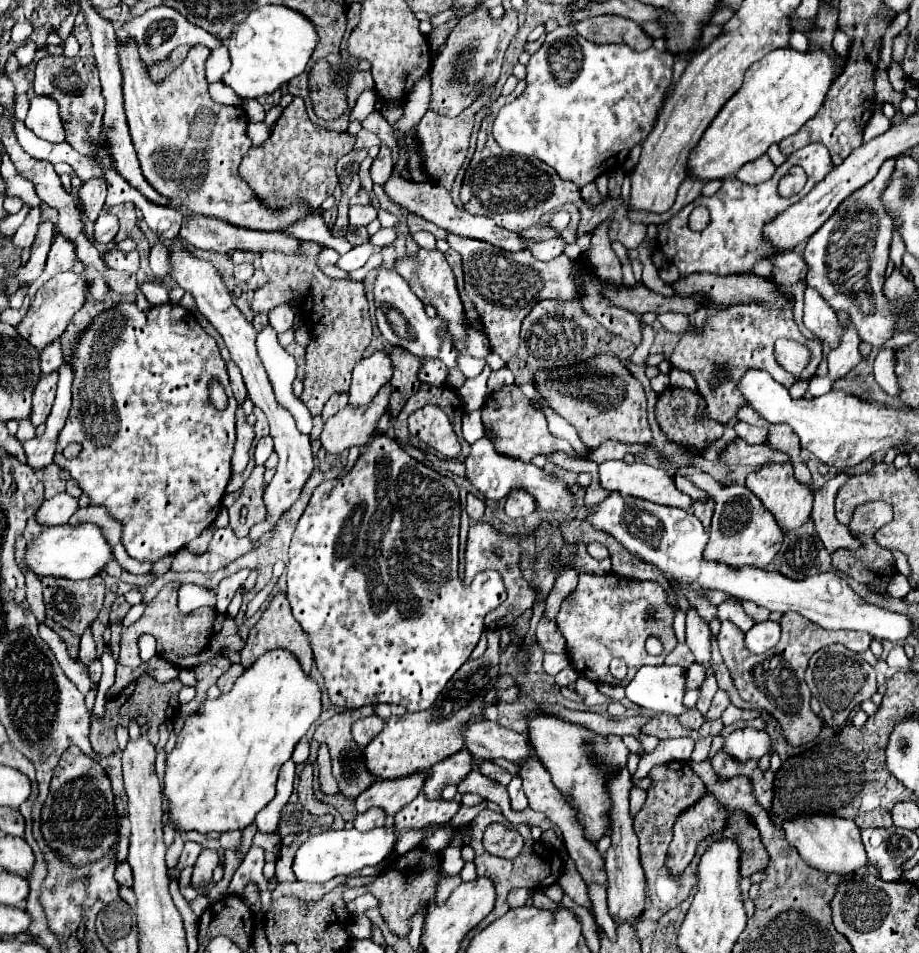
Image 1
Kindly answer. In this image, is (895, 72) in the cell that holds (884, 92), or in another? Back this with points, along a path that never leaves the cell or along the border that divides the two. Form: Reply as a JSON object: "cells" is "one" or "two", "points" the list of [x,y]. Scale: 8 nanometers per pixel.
{"cells":"two","points":[[887,70],[888,78],[891,82],[891,85],[897,91],[904,91]]}

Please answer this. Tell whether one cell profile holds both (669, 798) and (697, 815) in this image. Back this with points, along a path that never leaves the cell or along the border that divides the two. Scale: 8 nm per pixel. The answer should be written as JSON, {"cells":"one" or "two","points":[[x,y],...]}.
{"cells":"two","points":[[666,860],[669,845],[673,840],[673,825],[675,821],[680,817],[680,814],[686,813],[688,808],[691,808],[709,793]]}

